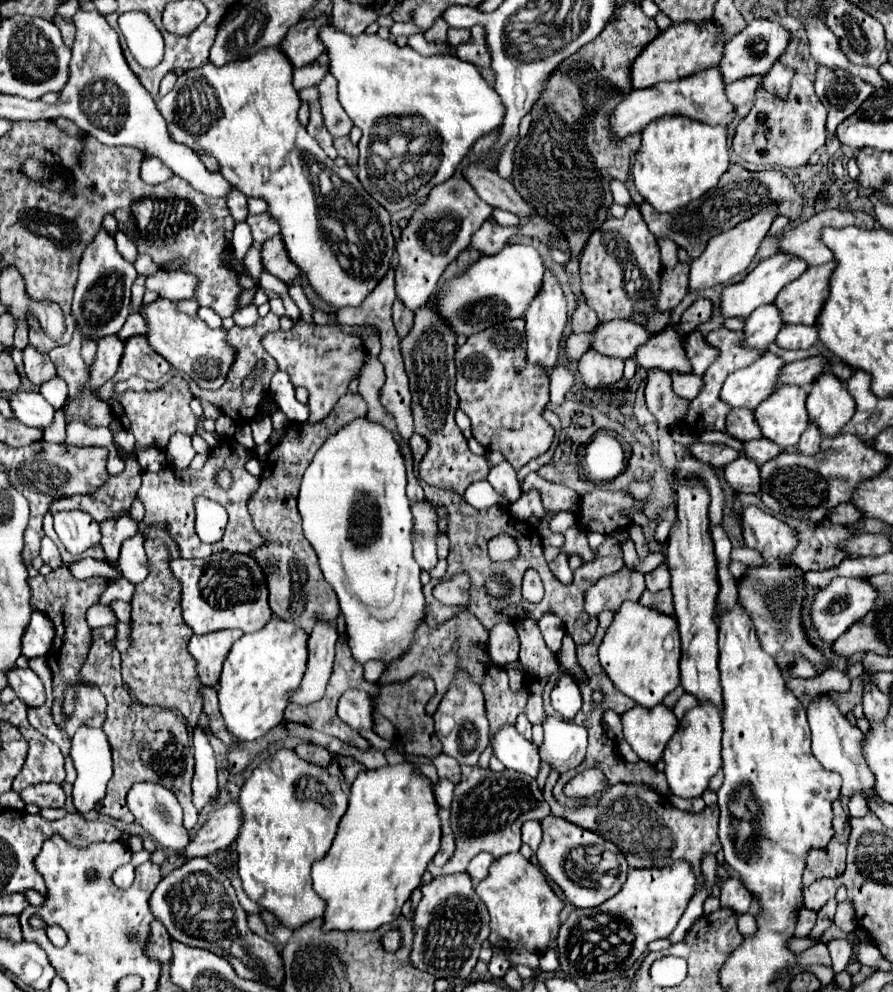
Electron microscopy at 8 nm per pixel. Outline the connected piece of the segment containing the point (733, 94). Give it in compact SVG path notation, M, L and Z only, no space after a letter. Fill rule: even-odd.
M746 76L746 78L736 80L736 82L726 86L728 102L736 108L738 118L744 118L750 112L752 100L754 100L754 92L762 84L762 80L764 80L762 76Z

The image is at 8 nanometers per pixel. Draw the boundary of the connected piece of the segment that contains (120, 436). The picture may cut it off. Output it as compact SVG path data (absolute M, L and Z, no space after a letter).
M128 430L116 432L116 434L114 434L114 440L116 440L122 448L126 448L126 450L134 450L134 446L136 446L136 440L134 440L132 432L128 432Z

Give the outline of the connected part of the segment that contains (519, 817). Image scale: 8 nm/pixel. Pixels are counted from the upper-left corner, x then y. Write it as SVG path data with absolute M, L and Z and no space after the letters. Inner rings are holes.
M462 766L462 780L454 788L454 800L450 806L450 824L456 836L456 852L452 860L448 860L448 864L438 868L438 874L466 872L468 862L480 852L490 852L494 858L500 858L510 852L518 852L522 844L520 826L526 820L540 820L540 816L548 816L548 814L550 814L550 806L546 804L536 780L532 780L530 776L524 776L514 770L504 770L502 774L498 774L492 770L484 770L480 766L474 766L474 772L468 774L468 768ZM508 790L510 790L510 802L506 802ZM502 808L506 810L502 816L492 814Z

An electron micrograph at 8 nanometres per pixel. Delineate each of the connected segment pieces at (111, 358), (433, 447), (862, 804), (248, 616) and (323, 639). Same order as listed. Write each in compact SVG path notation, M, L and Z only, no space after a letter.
M116 336L98 338L98 350L90 364L90 380L84 384L84 388L100 388L104 382L108 382L118 370L122 350L124 342Z
M430 304L416 310L414 326L410 334L402 340L400 350L404 358L404 368L410 378L412 392L412 416L414 430L428 438L428 452L420 462L418 474L424 482L438 488L452 488L458 494L478 480L484 480L490 472L490 466L482 456L474 456L468 448L464 434L454 422L454 412L458 408L458 396L454 392L454 344L456 336L446 326L446 322L432 310Z
M856 794L856 796L850 798L848 808L850 808L850 816L852 816L852 818L862 818L862 816L868 814L866 800L864 800L864 796L860 796L860 794Z
M218 552L202 560L176 558L170 562L170 568L182 586L180 606L184 622L198 636L226 628L238 628L244 634L250 634L264 628L272 618L264 574L256 560L246 554Z
M316 624L308 638L308 668L304 680L296 692L290 692L288 700L300 706L320 700L326 692L326 684L332 674L334 648L336 648L336 628L328 624Z

